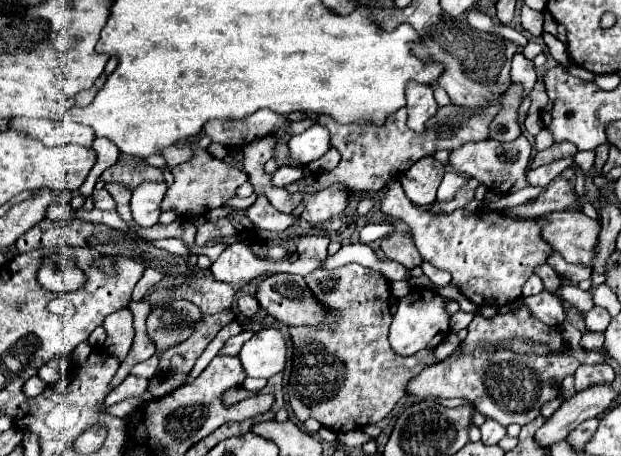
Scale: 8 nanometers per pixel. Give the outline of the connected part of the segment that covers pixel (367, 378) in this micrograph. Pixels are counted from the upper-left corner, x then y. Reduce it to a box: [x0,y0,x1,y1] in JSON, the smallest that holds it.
[288,263,438,433]

